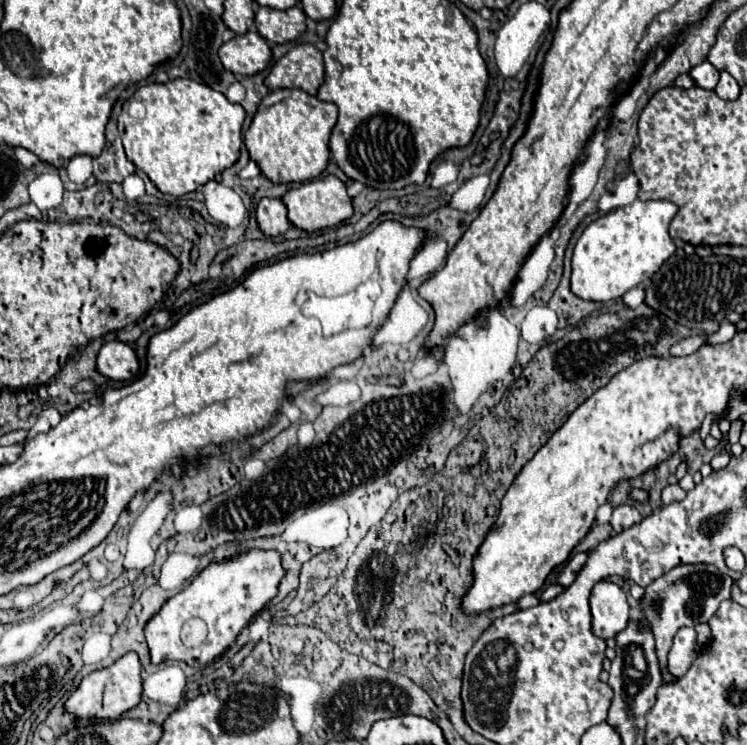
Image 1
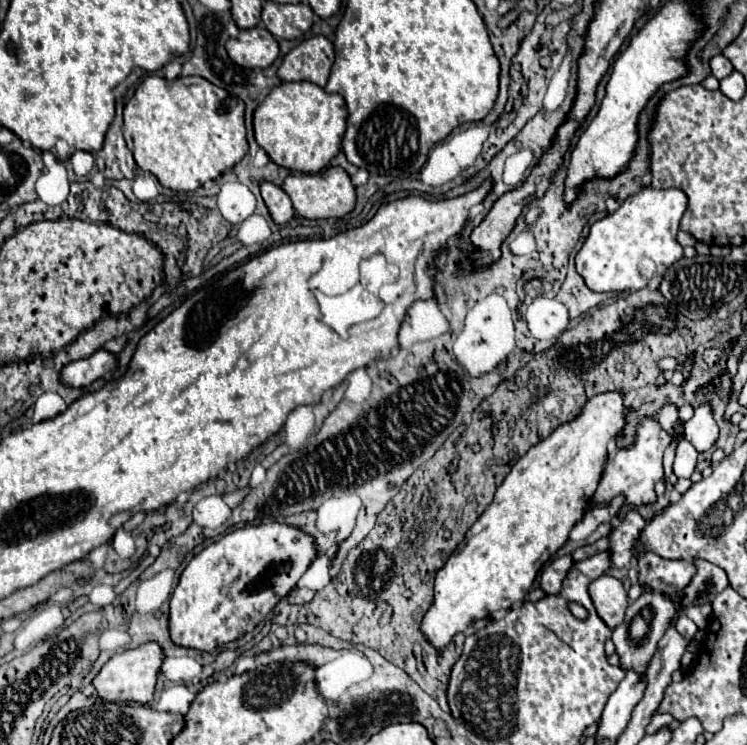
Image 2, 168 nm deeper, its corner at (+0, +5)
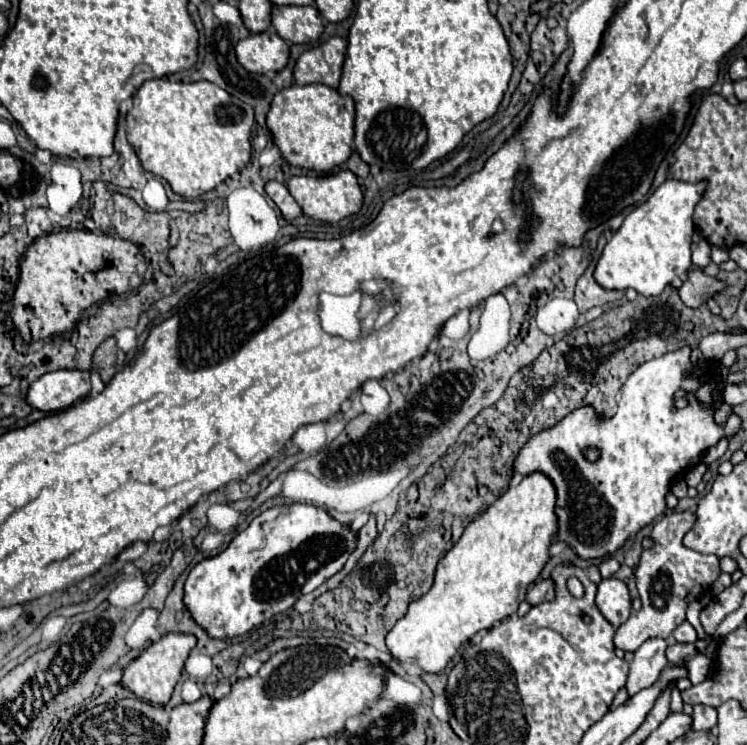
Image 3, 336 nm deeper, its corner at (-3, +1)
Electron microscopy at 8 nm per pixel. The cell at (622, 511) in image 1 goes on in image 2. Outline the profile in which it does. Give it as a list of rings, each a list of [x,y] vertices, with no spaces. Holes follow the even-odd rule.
[[[629,509],[621,519],[621,523],[615,527],[615,531],[611,533],[609,549],[611,549],[613,567],[623,567],[635,557],[633,545],[643,527],[645,527],[645,519],[635,509]]]

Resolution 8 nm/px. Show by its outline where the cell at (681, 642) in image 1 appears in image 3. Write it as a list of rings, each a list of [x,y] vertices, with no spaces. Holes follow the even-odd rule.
[[[684,621],[672,631],[672,637],[674,637],[676,643],[694,643],[696,641],[696,631],[688,621]]]

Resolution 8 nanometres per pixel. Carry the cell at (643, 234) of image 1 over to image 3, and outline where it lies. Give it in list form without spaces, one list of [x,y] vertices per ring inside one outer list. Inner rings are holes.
[[[666,179],[642,205],[638,205],[622,223],[622,227],[612,235],[612,239],[606,243],[604,253],[594,269],[594,279],[598,279],[598,283],[606,289],[636,289],[640,295],[660,295],[666,285],[670,285],[670,281],[676,275],[688,273],[690,265],[692,265],[692,251],[690,251],[690,243],[692,243],[692,233],[694,233],[694,223],[692,223],[692,213],[696,203],[700,201],[702,193],[706,189],[706,181],[696,181],[696,183],[688,183],[688,181],[678,181],[678,179]]]

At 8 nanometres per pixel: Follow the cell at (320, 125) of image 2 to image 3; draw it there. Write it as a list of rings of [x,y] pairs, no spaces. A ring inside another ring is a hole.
[[[292,85],[274,95],[274,103],[266,117],[266,125],[272,131],[274,145],[282,151],[290,165],[330,171],[344,163],[352,153],[354,143],[354,99],[340,95],[328,85]]]

